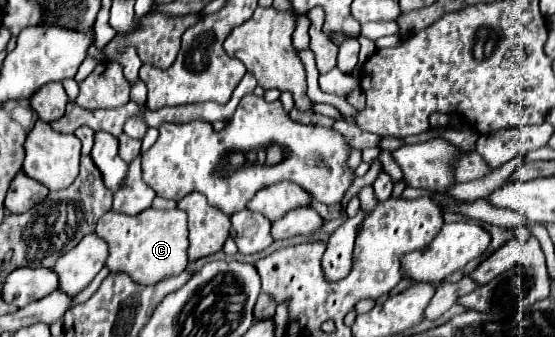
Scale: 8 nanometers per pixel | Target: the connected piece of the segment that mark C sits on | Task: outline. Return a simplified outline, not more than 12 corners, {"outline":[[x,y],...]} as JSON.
{"outline":[[186,213],[98,219],[106,267],[158,283],[188,265]]}

